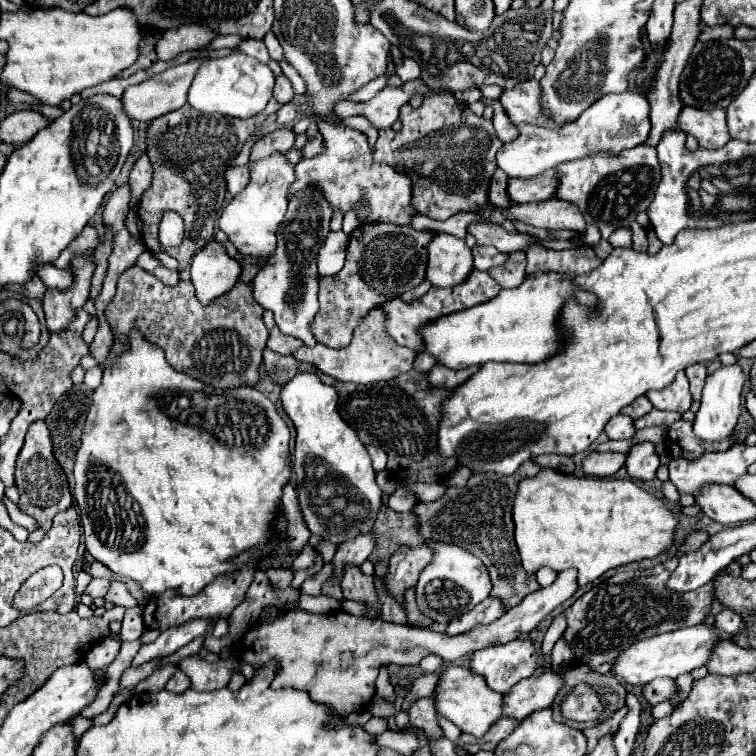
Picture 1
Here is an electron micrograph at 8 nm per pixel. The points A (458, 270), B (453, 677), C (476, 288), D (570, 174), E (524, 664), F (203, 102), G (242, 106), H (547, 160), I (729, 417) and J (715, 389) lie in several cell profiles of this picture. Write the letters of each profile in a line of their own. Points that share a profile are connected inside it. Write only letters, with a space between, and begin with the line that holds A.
A
B
C
D
E
F G
H
I J

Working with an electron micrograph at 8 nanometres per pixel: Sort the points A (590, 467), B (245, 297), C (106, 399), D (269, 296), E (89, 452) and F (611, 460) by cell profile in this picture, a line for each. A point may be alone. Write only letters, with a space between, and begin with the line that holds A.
A F
B
C E
D

